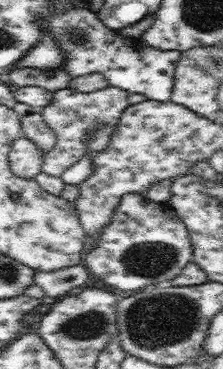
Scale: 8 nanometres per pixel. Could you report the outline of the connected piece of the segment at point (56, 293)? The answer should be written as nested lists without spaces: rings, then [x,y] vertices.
[[[82,263],[62,268],[55,272],[37,270],[34,283],[44,290],[46,300],[54,301],[77,291],[91,279],[91,274]]]

